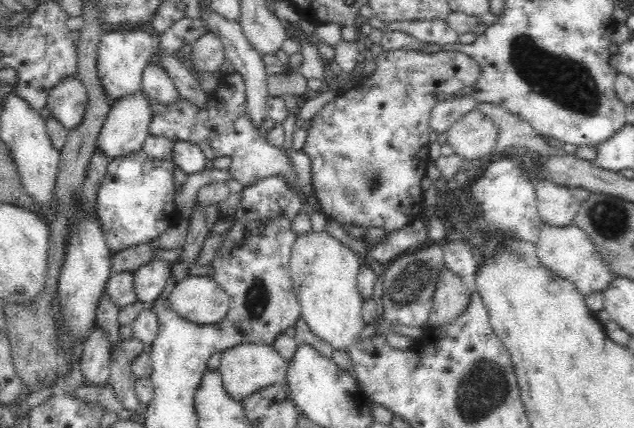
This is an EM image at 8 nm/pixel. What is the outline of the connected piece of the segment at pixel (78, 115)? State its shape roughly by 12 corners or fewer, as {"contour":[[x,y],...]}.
{"contour":[[76,75],[48,90],[46,106],[67,129],[83,118],[88,92]]}

